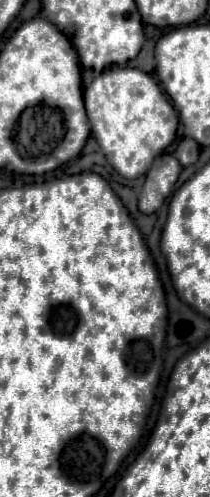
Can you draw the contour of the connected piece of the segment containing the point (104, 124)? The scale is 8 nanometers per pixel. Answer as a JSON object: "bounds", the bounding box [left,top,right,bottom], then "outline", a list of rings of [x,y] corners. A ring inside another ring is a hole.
{"bounds":[85,65,179,179],"outline":[[[114,65],[106,68],[85,89],[85,109],[93,137],[109,165],[127,179],[147,173],[153,159],[173,143],[179,115],[151,75],[137,68]]]}

